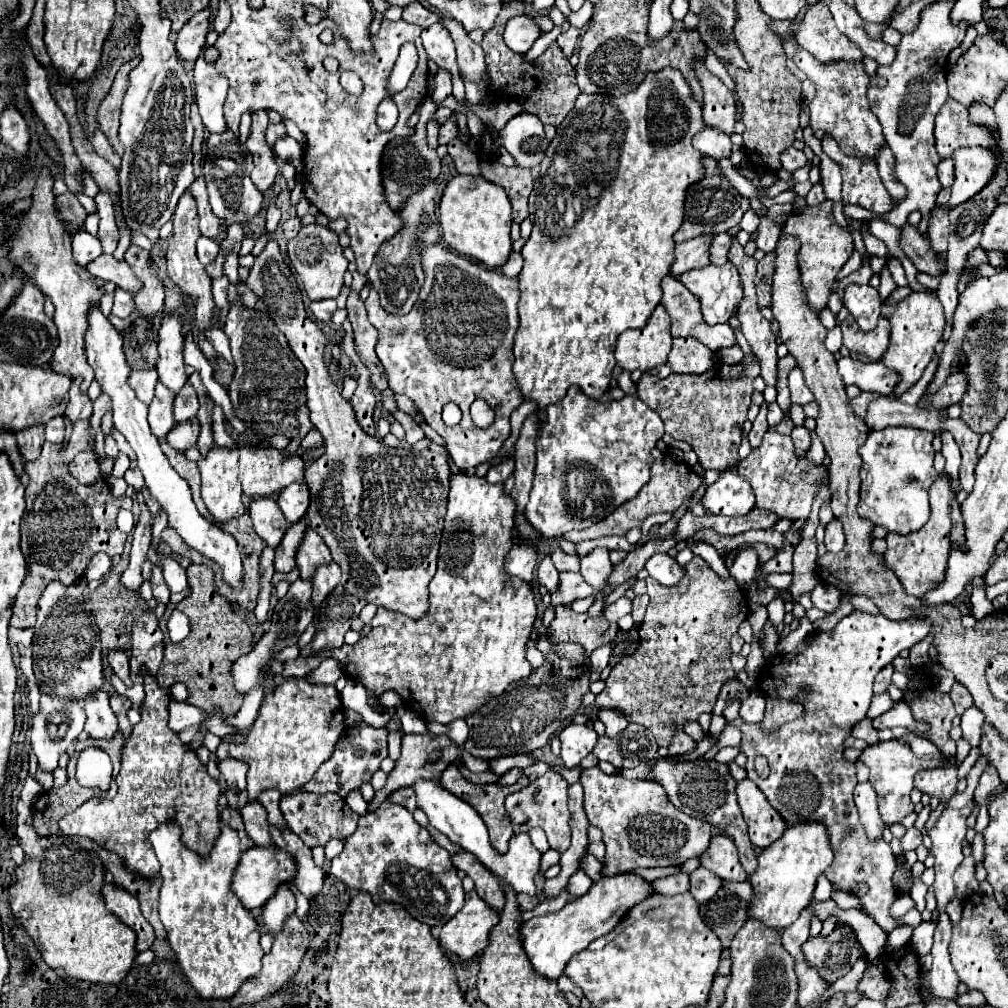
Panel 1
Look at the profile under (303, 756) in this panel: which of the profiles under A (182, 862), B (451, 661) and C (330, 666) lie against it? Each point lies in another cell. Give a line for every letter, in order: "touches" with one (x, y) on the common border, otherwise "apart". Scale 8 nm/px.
A: apart
B: touches (293, 676)
C: touches (317, 684)

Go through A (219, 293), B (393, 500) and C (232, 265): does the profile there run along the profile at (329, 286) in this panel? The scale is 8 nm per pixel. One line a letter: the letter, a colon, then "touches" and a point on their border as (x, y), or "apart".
A: apart
B: touches (298, 281)
C: apart

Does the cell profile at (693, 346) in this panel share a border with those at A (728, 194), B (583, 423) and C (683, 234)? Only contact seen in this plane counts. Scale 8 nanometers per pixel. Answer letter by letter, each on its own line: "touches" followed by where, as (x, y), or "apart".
A: apart
B: apart
C: apart

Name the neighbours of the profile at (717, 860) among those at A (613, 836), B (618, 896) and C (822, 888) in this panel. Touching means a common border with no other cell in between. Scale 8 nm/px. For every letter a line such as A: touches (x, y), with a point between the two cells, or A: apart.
A: touches (708, 845)
B: apart
C: apart

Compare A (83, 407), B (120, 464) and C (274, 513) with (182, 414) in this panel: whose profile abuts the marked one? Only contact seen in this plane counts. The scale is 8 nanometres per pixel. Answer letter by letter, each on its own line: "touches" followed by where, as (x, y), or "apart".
A: apart
B: apart
C: apart

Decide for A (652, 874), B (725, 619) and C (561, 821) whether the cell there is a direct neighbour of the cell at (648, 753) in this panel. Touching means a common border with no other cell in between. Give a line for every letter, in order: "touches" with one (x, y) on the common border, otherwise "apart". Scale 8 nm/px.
A: apart
B: touches (648, 730)
C: apart

